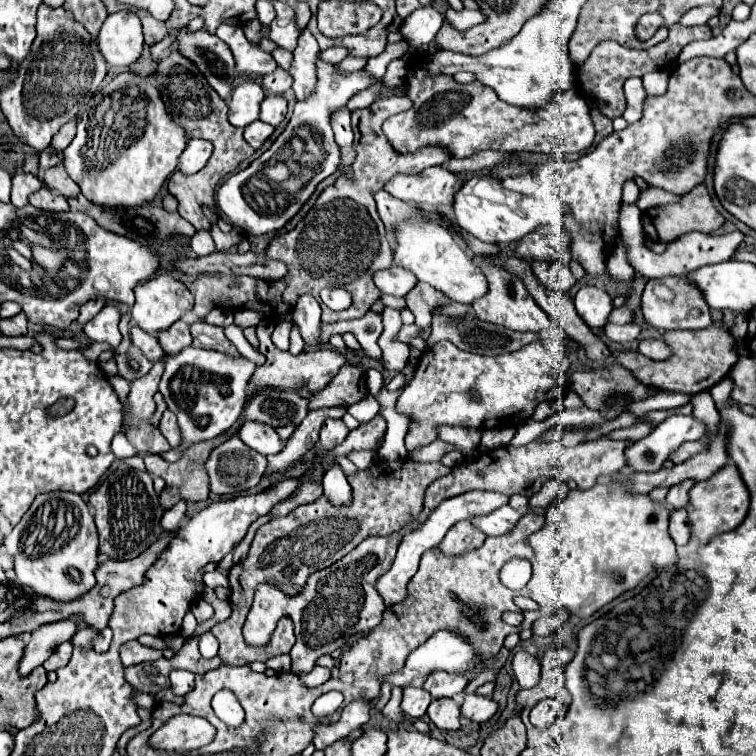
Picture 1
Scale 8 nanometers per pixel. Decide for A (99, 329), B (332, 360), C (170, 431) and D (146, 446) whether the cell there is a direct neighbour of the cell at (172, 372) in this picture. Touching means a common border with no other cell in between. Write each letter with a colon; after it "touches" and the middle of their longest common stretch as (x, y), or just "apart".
A: apart
B: touches (249, 381)
C: touches (177, 425)
D: touches (162, 373)

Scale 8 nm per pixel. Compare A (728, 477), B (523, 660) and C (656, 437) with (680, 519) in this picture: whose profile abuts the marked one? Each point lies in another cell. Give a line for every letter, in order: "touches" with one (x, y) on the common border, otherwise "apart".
A: touches (689, 523)
B: apart
C: apart

